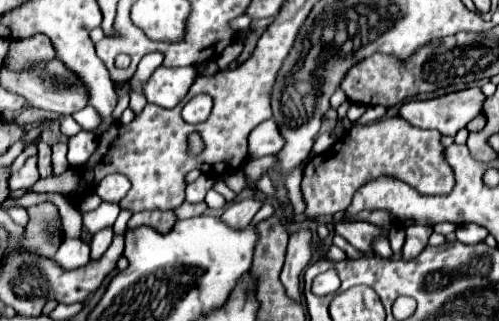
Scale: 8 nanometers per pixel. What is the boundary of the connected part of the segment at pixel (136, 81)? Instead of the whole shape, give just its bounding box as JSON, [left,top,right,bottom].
[129,51,163,93]

